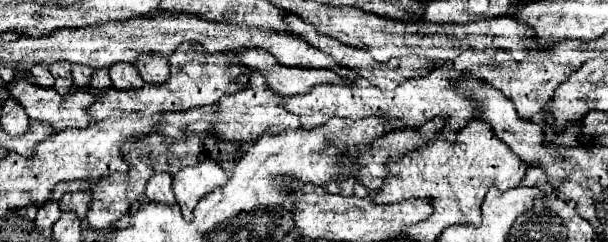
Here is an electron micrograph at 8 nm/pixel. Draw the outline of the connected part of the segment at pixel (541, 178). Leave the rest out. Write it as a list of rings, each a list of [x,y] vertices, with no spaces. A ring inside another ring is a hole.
[[[531,167],[527,170],[526,175],[520,185],[526,187],[538,186],[547,193],[554,192],[555,190],[546,182],[547,176],[544,170],[541,168]]]

